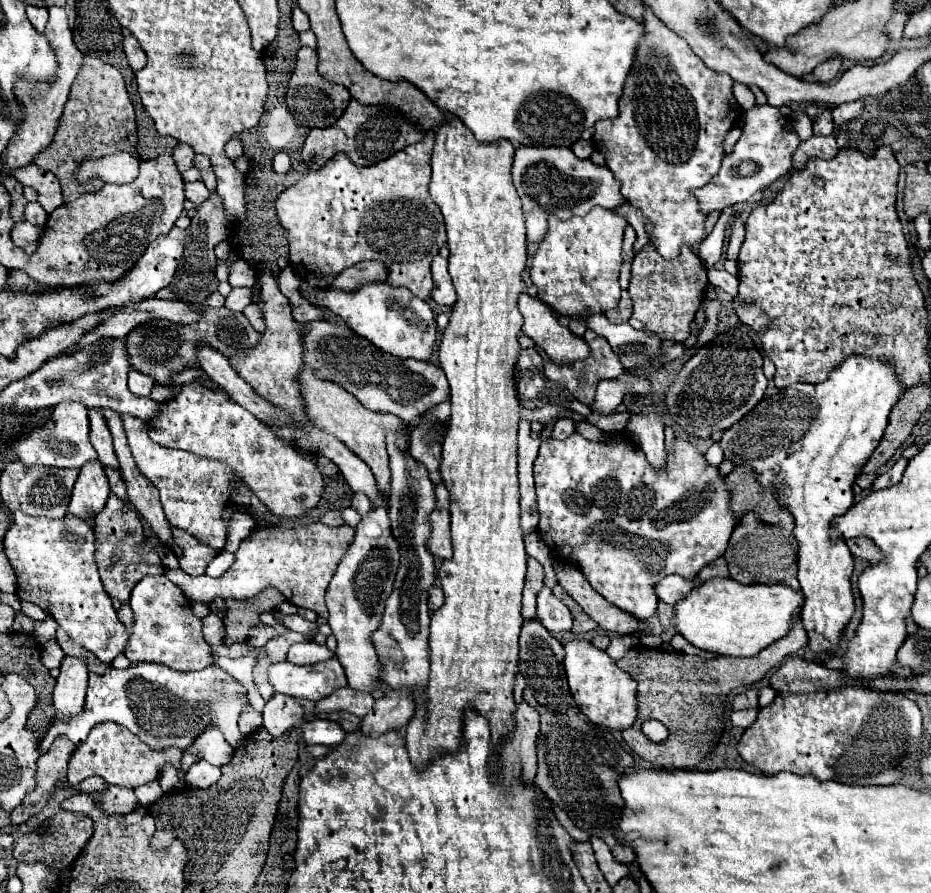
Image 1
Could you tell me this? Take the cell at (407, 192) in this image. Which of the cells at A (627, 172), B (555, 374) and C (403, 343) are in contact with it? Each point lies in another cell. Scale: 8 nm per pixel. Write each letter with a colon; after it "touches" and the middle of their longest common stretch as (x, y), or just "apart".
A: apart
B: apart
C: touches (406, 287)

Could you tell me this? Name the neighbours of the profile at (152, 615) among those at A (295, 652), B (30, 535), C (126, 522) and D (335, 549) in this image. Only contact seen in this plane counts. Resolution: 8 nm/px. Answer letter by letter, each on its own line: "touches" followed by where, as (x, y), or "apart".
A: apart
B: touches (126, 640)
C: touches (141, 579)
D: touches (178, 587)

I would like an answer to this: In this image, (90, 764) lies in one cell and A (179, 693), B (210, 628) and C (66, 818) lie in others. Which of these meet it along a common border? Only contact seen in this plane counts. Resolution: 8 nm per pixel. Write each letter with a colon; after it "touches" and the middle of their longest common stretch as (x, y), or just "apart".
A: touches (132, 733)
B: apart
C: apart

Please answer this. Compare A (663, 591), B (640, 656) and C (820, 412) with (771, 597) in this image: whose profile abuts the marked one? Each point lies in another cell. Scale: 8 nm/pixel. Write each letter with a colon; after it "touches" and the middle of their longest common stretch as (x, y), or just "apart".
A: touches (687, 593)
B: touches (763, 647)
C: touches (803, 600)

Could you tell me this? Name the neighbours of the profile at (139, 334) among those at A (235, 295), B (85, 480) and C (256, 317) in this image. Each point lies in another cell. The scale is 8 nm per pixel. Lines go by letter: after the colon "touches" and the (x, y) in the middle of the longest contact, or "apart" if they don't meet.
A: touches (231, 309)
B: apart
C: touches (251, 323)

